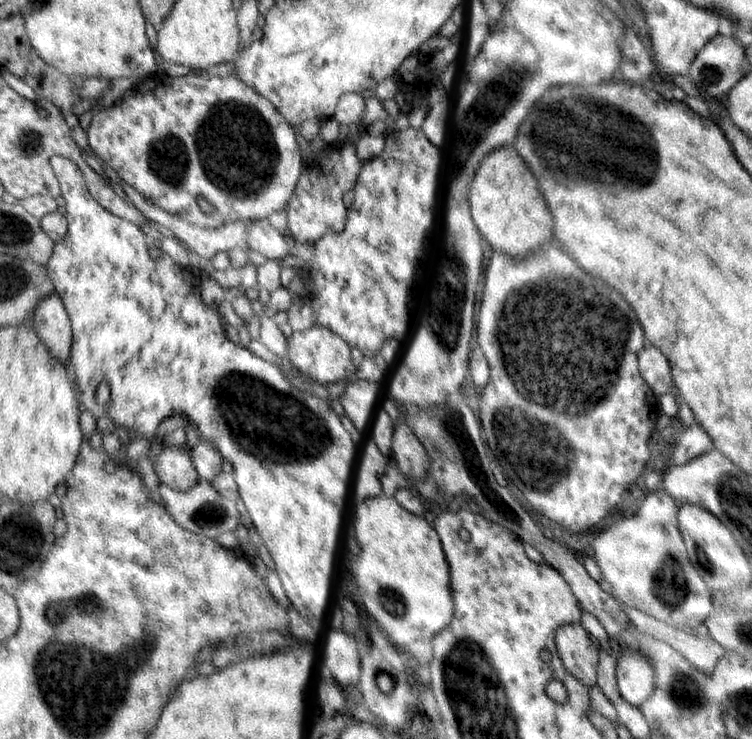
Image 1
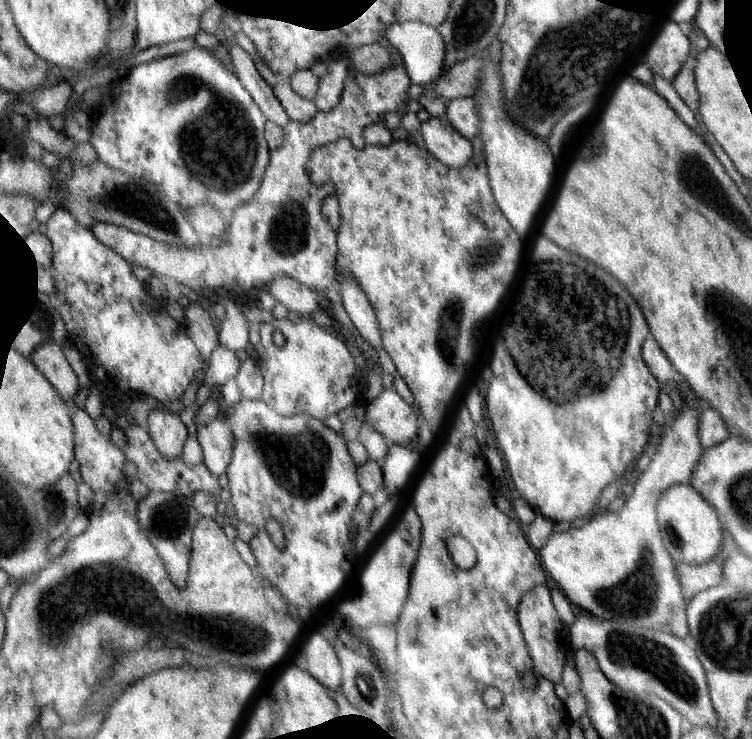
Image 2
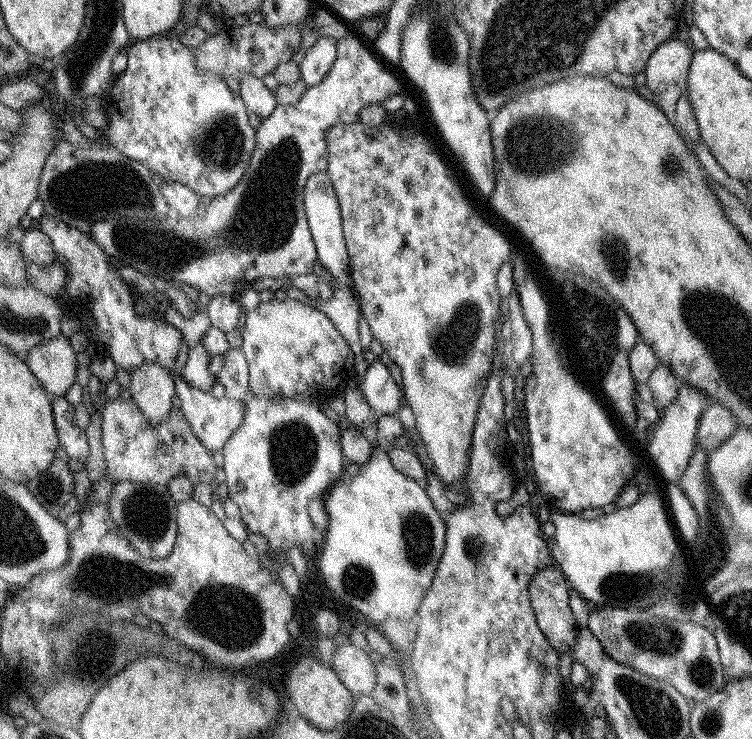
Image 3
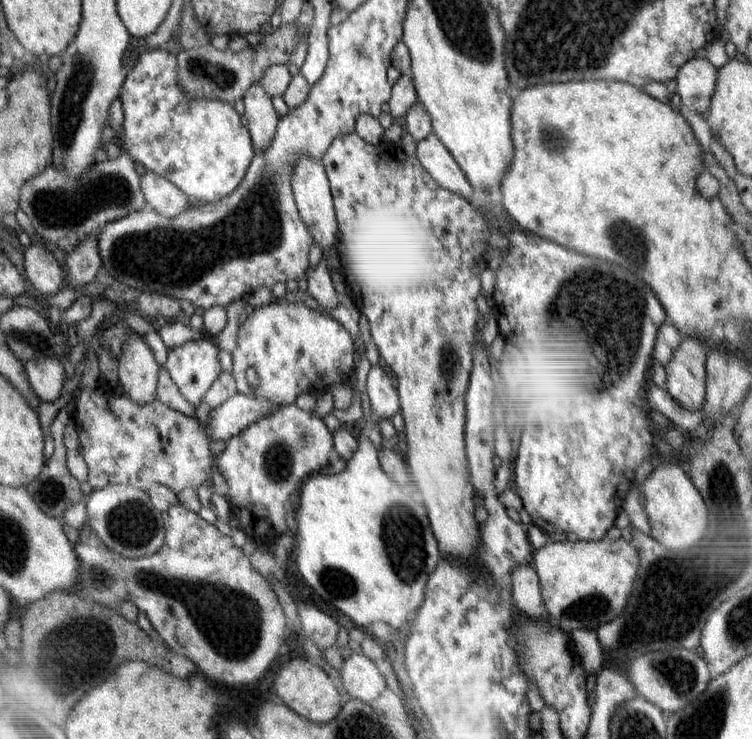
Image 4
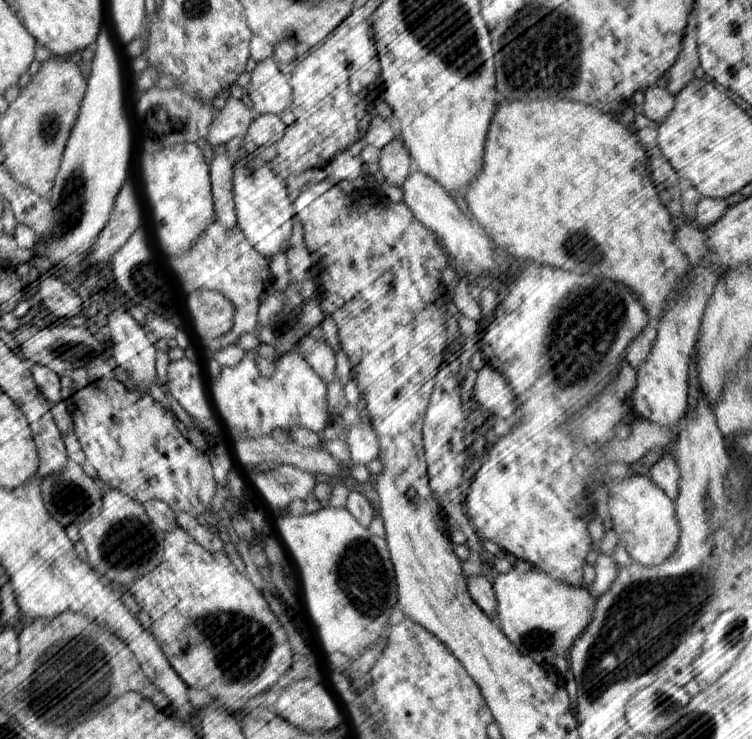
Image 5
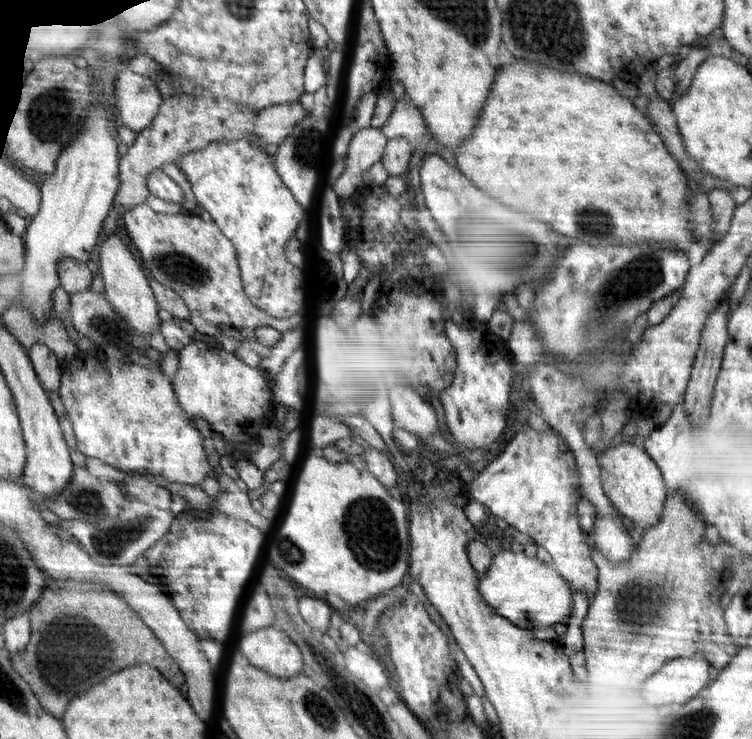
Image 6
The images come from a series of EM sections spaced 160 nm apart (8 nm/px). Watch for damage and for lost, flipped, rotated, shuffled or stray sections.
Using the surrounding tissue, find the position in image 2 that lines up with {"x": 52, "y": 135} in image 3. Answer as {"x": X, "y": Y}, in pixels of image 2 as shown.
{"x": 59, "y": 140}

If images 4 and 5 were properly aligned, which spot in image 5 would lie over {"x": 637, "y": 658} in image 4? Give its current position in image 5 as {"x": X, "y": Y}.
{"x": 617, "y": 689}

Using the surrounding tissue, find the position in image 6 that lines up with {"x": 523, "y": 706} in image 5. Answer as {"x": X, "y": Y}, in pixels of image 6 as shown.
{"x": 522, "y": 678}

